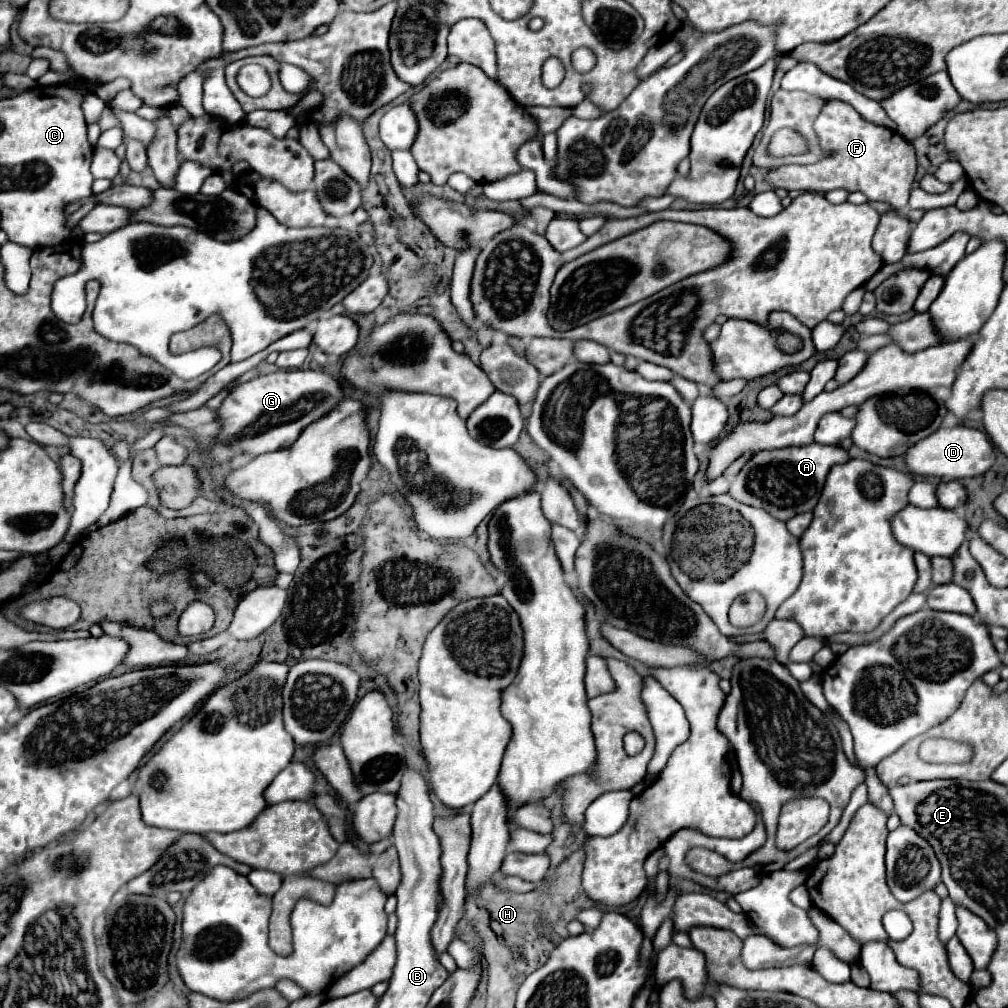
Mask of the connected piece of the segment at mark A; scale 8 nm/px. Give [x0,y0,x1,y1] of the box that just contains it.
[729,443,851,521]

